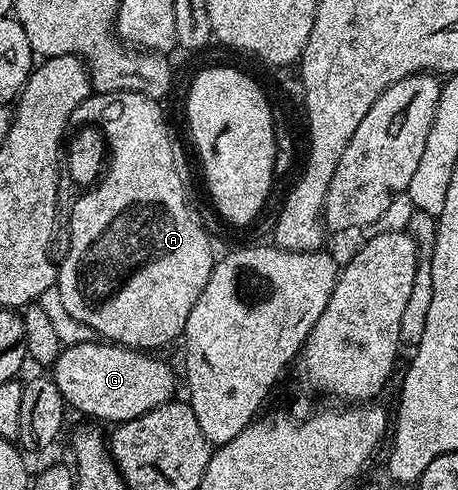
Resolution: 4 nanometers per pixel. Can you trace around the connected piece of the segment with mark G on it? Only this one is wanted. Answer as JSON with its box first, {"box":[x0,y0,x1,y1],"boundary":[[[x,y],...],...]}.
{"box":[52,340,175,424],"boundary":[[[91,340],[63,348],[54,361],[52,377],[71,411],[79,410],[90,418],[99,418],[102,422],[110,422],[109,424],[121,424],[136,416],[144,416],[144,412],[162,406],[175,397],[173,368],[164,359],[154,357],[158,356],[105,340]]]}

